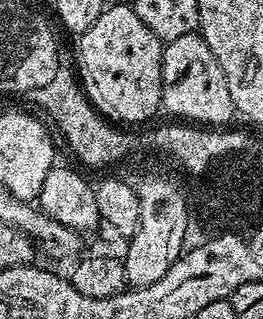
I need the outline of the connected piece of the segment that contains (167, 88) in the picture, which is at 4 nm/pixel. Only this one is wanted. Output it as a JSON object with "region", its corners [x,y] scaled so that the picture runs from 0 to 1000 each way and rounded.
{"region":[[[753,100],[658,119],[624,138],[612,194],[620,248],[616,335],[654,351],[654,367],[696,382],[738,382],[757,395],[848,395],[886,364],[886,329],[871,307],[871,257],[856,257],[856,219],[810,182],[810,157]]]}

